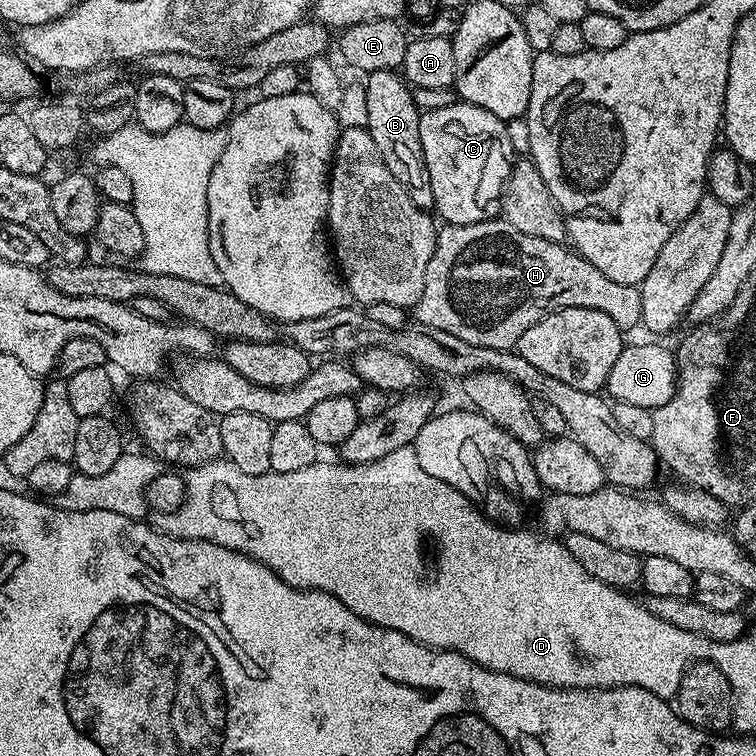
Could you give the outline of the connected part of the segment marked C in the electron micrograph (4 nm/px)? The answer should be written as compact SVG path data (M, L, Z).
M457 102L442 106L442 110L421 112L420 137L426 170L430 174L430 190L434 194L435 215L444 224L469 224L497 219L502 212L504 184L510 178L514 163L507 123L494 118L490 110L482 110L482 106Z

